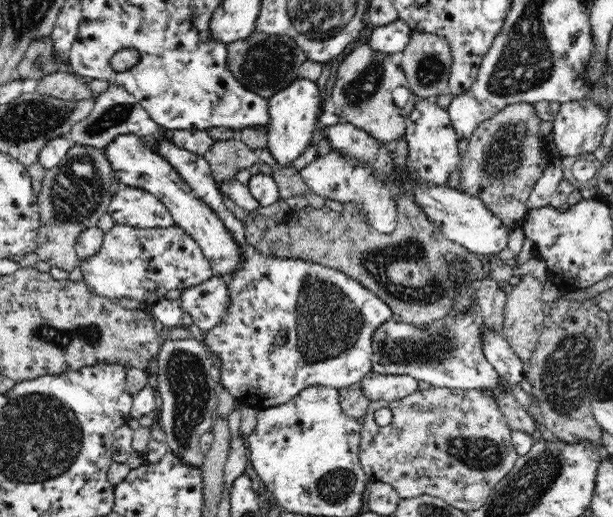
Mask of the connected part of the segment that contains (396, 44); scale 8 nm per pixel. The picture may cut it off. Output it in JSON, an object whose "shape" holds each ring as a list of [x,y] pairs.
{"shape":[[[398,18],[390,24],[375,27],[369,43],[372,48],[392,55],[406,48],[413,33],[410,25],[404,19]]]}

